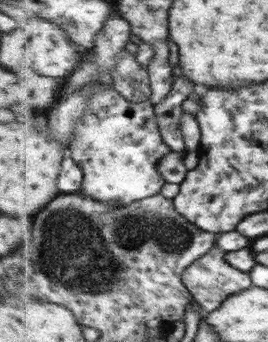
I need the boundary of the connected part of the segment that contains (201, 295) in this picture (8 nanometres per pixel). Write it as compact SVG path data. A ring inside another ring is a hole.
M218 246L192 263L184 271L182 281L198 301L198 305L206 311L220 309L230 295L242 293L252 287L250 273L234 267L229 261L229 253Z

